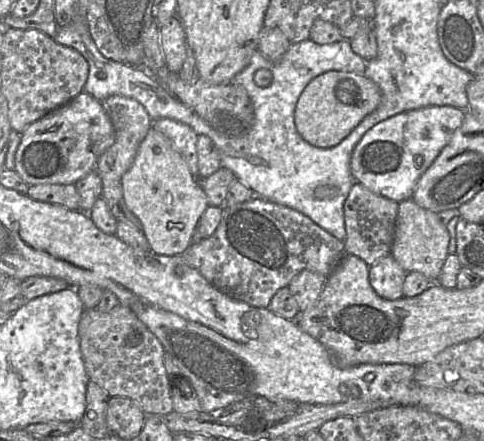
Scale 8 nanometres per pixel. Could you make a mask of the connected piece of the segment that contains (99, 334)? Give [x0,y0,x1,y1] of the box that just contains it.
[79,303,173,415]

